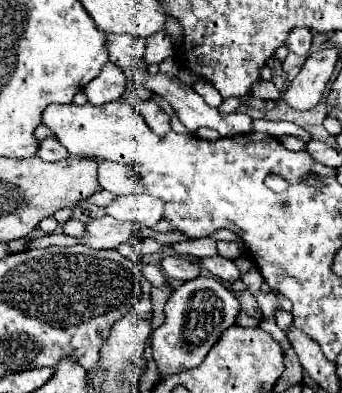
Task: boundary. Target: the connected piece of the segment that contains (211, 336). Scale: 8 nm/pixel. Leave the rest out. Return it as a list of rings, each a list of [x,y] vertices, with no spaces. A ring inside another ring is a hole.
[[[198,276],[180,284],[164,306],[166,320],[152,332],[152,358],[160,370],[160,376],[174,374],[198,366],[208,350],[216,344],[220,334],[230,328],[238,316],[240,304],[230,290],[226,290],[216,278]],[[170,336],[174,340],[170,340]]]

